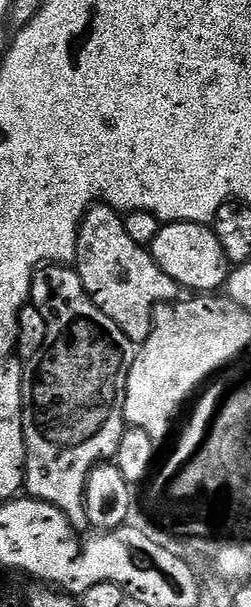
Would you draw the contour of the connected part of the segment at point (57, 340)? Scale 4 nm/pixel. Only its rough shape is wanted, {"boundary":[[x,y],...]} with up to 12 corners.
{"boundary":[[69,266],[33,277],[24,491],[90,527],[135,345]]}

